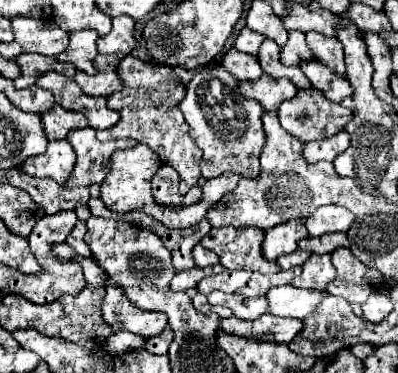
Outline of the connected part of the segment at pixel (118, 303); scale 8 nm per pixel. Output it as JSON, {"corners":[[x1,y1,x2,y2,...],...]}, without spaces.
{"corners":[[112,283,106,285,102,313,114,333,130,331,130,333,142,335,146,339,160,335,164,331,164,327,168,325,168,319,164,313,148,313,148,311,134,307,126,299,122,289,118,289]]}

